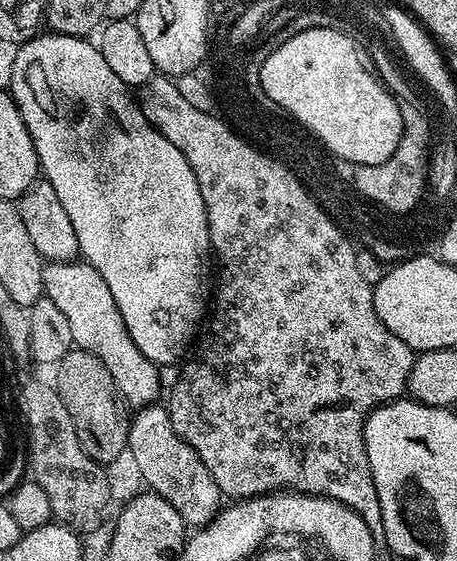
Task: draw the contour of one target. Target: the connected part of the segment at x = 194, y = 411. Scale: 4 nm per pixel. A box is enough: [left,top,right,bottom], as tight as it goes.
[136,73,416,544]

